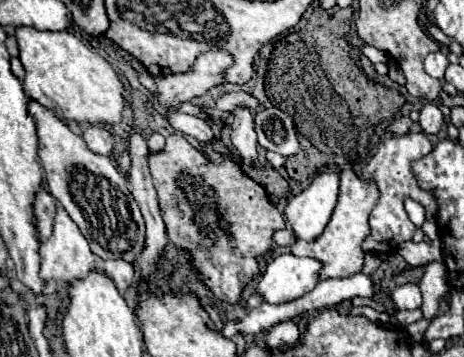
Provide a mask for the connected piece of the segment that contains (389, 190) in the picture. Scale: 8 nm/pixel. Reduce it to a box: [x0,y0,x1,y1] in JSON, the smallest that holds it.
[360,133,432,251]

